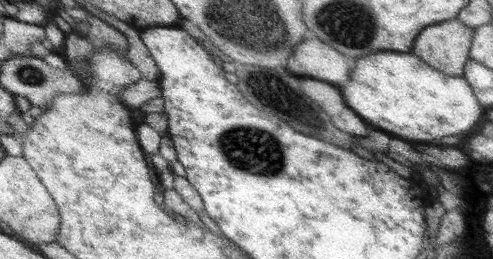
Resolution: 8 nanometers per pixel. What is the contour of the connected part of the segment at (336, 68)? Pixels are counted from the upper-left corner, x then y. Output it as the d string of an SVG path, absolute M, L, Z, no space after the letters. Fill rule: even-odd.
M308 40L304 44L300 44L296 48L296 60L301 66L305 68L306 74L324 82L349 82L350 74L352 74L352 58L348 60L348 56L336 52L332 46L324 44L322 40Z

